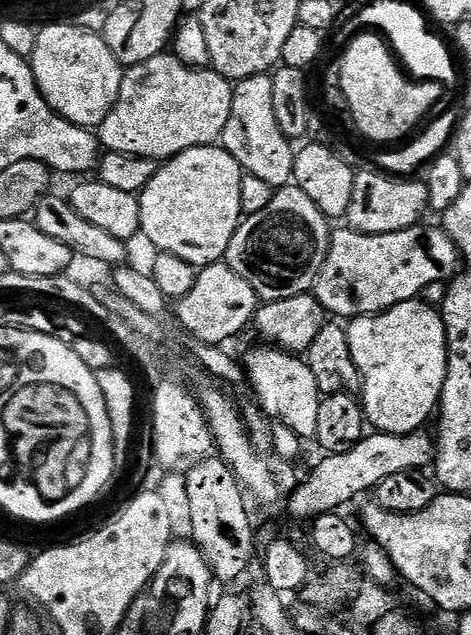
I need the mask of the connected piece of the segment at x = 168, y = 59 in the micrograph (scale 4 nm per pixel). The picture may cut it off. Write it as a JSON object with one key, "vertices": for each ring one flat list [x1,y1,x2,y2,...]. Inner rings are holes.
{"vertices":[[171,52,159,54,142,64,125,69,120,99,99,126,98,141,105,151,113,154,129,154,135,158,157,160,177,158,190,148,219,143,226,128,226,120,230,120,233,89,233,83,221,76,217,70,187,66]]}

